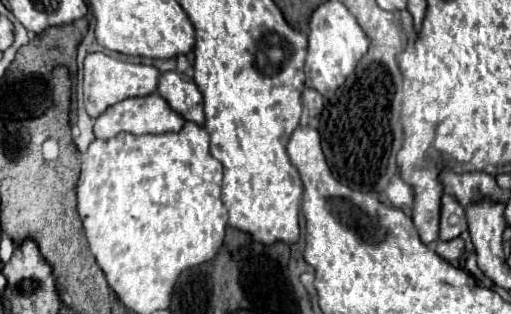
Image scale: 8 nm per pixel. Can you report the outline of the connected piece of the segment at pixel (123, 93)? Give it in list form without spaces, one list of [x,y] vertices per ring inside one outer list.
[[[89,53],[85,57],[85,69],[83,69],[83,95],[85,95],[85,109],[95,119],[99,117],[109,105],[123,101],[127,97],[143,97],[151,95],[157,89],[159,69],[153,65],[143,63],[129,63],[115,59],[105,53]]]

